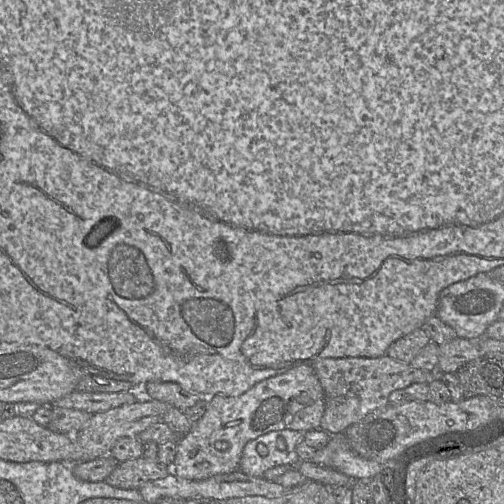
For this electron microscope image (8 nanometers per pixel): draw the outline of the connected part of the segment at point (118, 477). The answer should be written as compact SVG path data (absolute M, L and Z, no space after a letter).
M143 457L118 463L105 482L121 489L139 489L143 484L171 473L171 467Z

